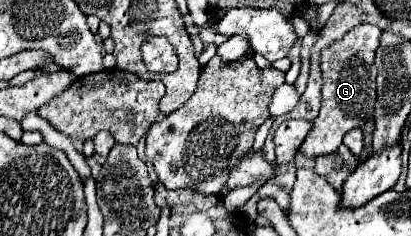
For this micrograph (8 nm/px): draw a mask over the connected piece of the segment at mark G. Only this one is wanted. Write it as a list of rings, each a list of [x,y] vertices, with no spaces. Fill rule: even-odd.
[[[357,25],[347,35],[321,51],[321,71],[323,71],[323,101],[319,117],[313,121],[313,129],[305,137],[299,153],[307,157],[327,155],[337,151],[341,139],[347,131],[363,127],[373,115],[375,105],[375,77],[377,69],[373,65],[375,49],[379,47],[381,29],[375,25]]]

